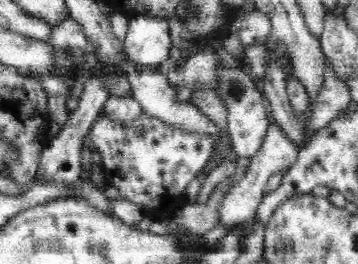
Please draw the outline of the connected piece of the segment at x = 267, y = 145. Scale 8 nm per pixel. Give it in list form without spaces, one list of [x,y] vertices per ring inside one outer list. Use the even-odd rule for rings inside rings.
[[[272,120],[261,148],[253,156],[250,156],[250,163],[244,177],[224,194],[219,210],[220,220],[218,222],[220,224],[218,226],[233,228],[253,221],[260,202],[265,196],[264,189],[269,179],[281,170],[289,170],[295,164],[299,150],[300,147],[283,132],[280,125]]]

